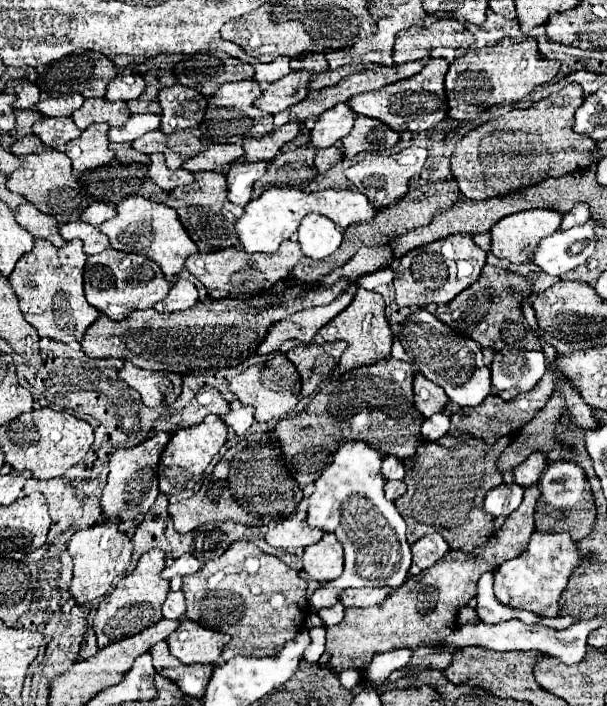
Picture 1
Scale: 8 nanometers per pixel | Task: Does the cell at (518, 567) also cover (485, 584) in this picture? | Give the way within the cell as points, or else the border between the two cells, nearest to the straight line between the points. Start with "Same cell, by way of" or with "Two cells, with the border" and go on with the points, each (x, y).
Two cells, with the border (495, 570), (493, 592), (496, 599), (502, 605), (533, 611), (543, 615), (543, 617)

